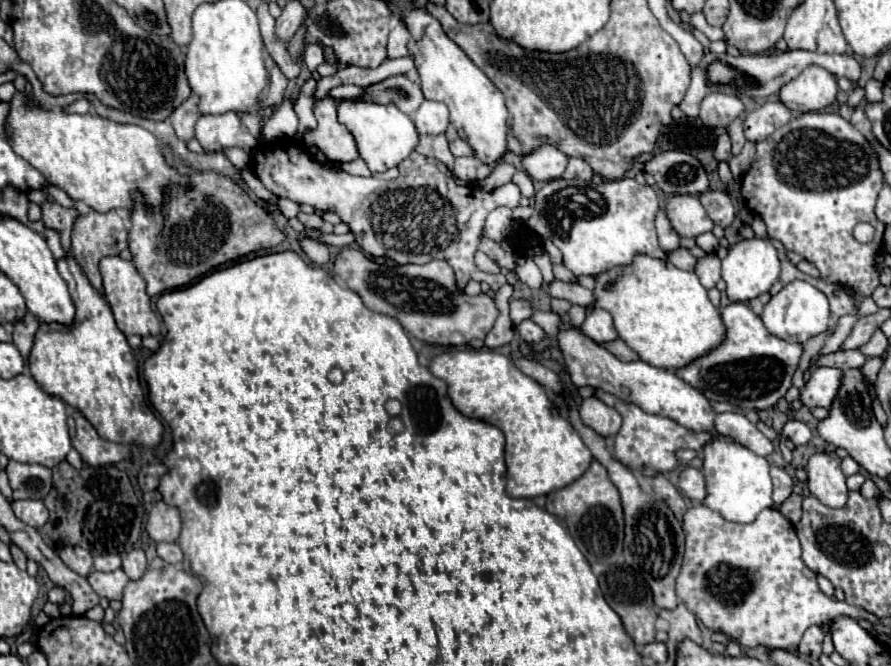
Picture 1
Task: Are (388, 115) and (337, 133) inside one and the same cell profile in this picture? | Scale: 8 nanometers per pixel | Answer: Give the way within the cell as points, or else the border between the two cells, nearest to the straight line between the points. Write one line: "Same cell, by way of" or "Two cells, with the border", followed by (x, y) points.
Two cells, with the border (343, 99), (338, 111), (338, 119), (343, 124), (345, 124), (345, 126), (353, 133), (353, 136), (357, 141), (357, 148), (359, 149), (360, 157)

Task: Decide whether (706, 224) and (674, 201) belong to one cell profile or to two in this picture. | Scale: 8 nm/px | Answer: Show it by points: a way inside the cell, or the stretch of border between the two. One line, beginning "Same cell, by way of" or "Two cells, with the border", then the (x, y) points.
Same cell, by way of (705, 224)

